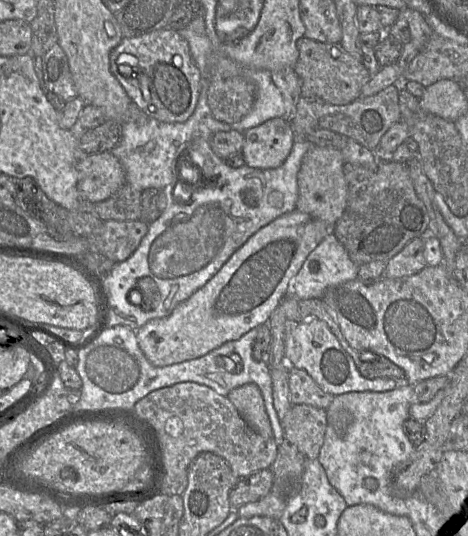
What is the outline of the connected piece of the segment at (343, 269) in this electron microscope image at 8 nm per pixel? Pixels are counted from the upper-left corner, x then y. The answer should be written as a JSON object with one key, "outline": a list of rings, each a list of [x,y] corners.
{"outline":[[[332,232],[308,255],[291,281],[290,294],[299,300],[321,299],[327,288],[357,279],[358,270]]]}

